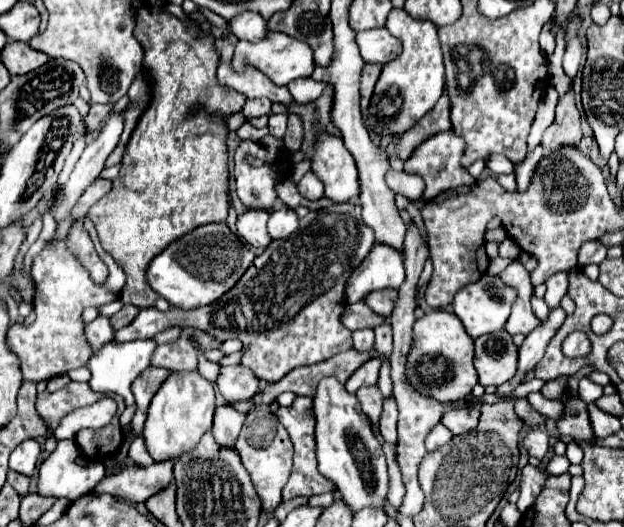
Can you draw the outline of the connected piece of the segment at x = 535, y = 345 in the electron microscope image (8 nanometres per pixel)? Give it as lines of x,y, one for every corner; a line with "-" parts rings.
561,307
551,309
549,317
537,329
533,329
525,337
523,345
519,347
519,369
517,369
517,375
509,383
505,383
503,387
499,387
497,393
509,393
509,391
513,391
523,381
525,373
529,369
535,369
535,365
541,361
541,357
543,357
543,353
547,349
547,343
551,341
551,337
555,335
555,331
563,325
563,321
565,321
565,311

